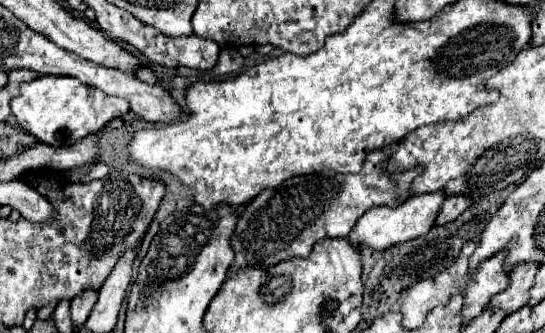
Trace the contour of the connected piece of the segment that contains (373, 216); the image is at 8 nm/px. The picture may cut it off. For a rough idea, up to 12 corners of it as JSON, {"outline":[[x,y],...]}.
{"outline":[[442,192],[372,208],[350,242],[382,252],[434,226]]}

